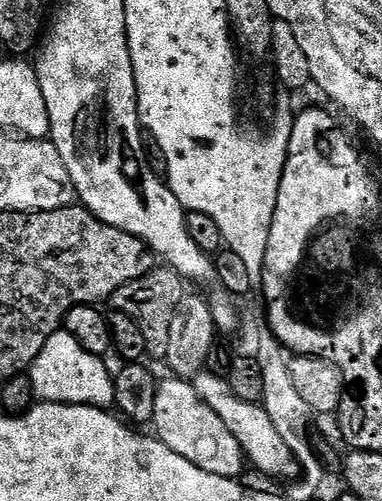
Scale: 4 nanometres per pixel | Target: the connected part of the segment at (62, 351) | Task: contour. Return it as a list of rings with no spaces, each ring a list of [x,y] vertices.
[[[61,328],[43,345],[42,352],[28,371],[32,395],[39,403],[70,403],[72,406],[111,409],[115,405],[114,376],[103,362],[99,355],[81,348]]]

